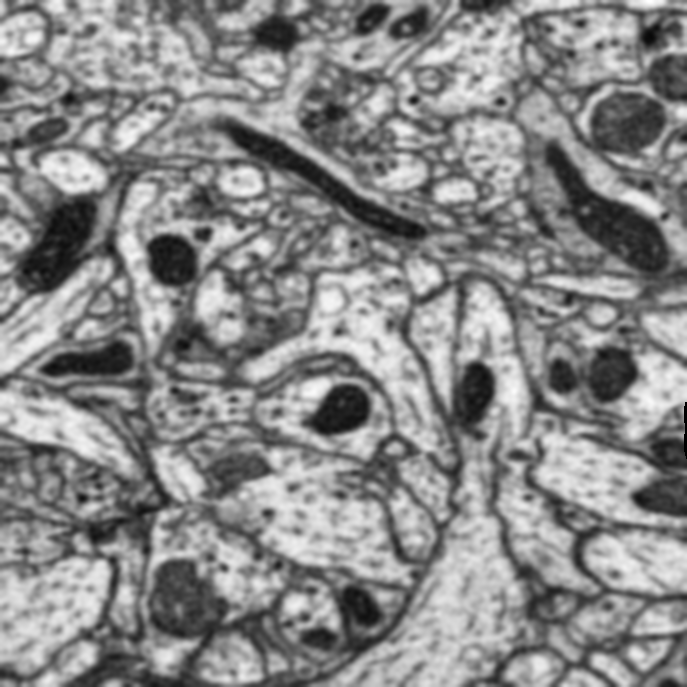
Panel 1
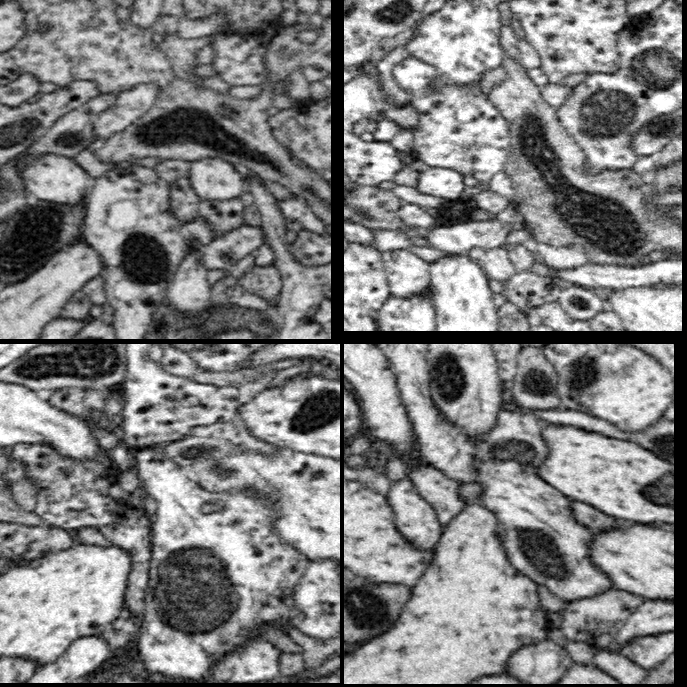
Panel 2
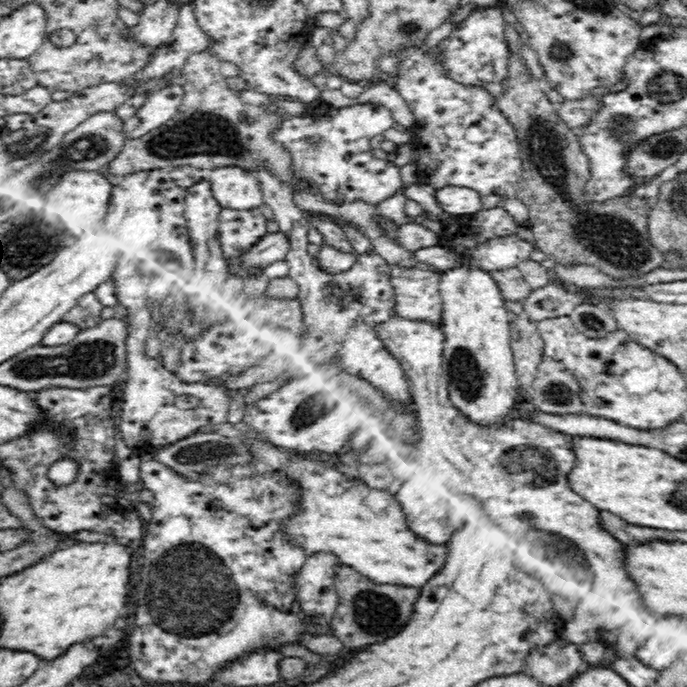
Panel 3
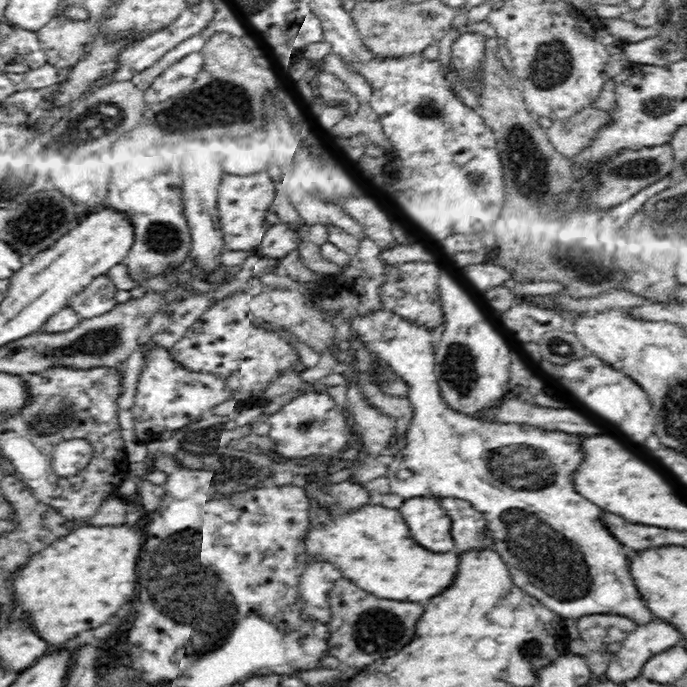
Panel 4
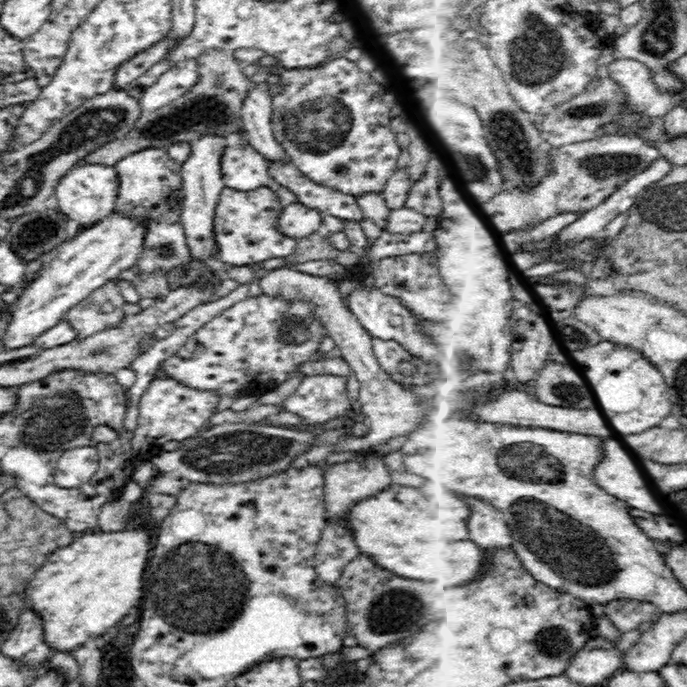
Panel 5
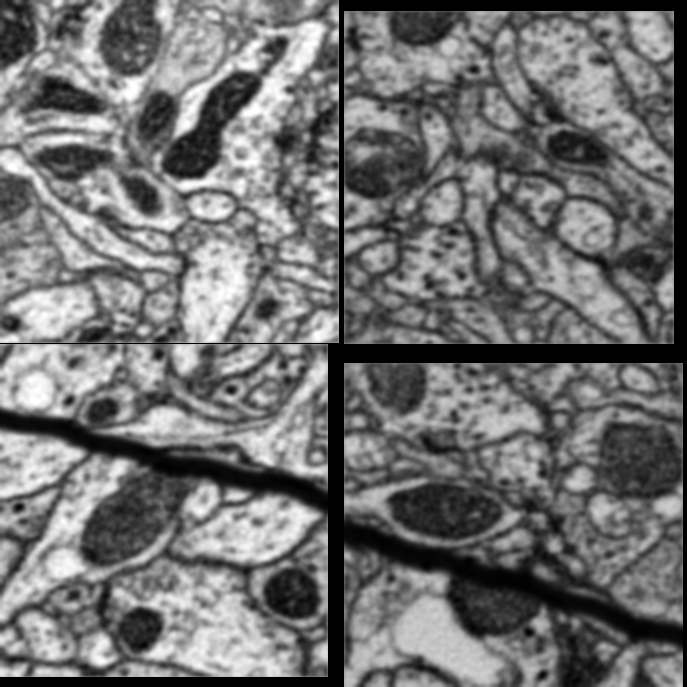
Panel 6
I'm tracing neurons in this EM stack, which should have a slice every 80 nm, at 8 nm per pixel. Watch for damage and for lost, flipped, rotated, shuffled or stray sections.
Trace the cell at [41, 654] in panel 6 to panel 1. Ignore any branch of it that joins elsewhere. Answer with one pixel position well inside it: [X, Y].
[669, 617]

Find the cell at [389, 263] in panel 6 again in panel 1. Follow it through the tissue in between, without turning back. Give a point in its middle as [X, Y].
[252, 254]

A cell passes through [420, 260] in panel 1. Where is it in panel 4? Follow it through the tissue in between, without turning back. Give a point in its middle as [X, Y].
[409, 290]

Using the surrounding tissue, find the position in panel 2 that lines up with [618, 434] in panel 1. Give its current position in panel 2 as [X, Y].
[619, 427]

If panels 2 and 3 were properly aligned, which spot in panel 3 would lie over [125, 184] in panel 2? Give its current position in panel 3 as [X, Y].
[144, 193]

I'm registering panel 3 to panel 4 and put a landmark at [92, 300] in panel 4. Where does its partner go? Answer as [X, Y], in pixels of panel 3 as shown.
[83, 318]

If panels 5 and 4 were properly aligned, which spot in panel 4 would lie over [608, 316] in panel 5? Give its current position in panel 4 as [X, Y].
[597, 328]

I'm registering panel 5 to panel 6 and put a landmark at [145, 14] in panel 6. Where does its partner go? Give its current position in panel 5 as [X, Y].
[518, 27]

